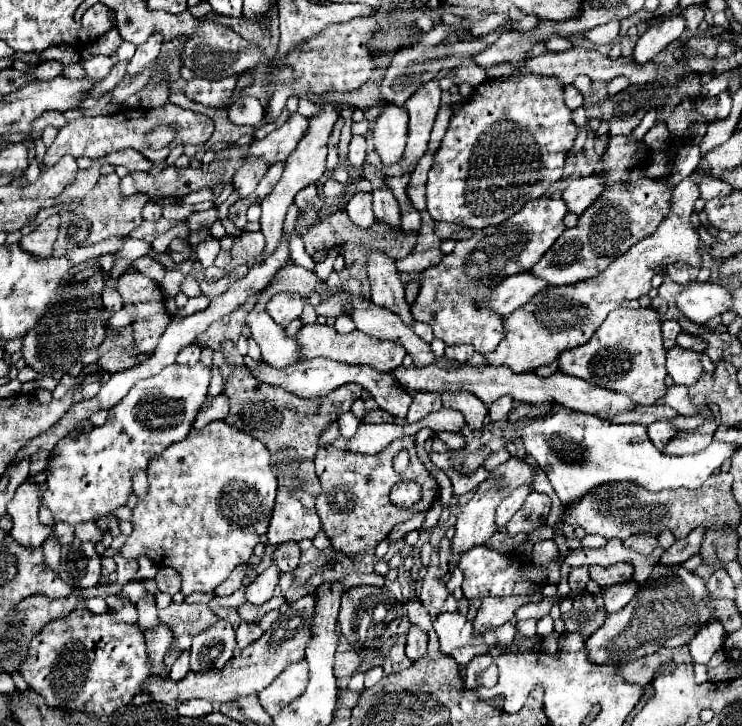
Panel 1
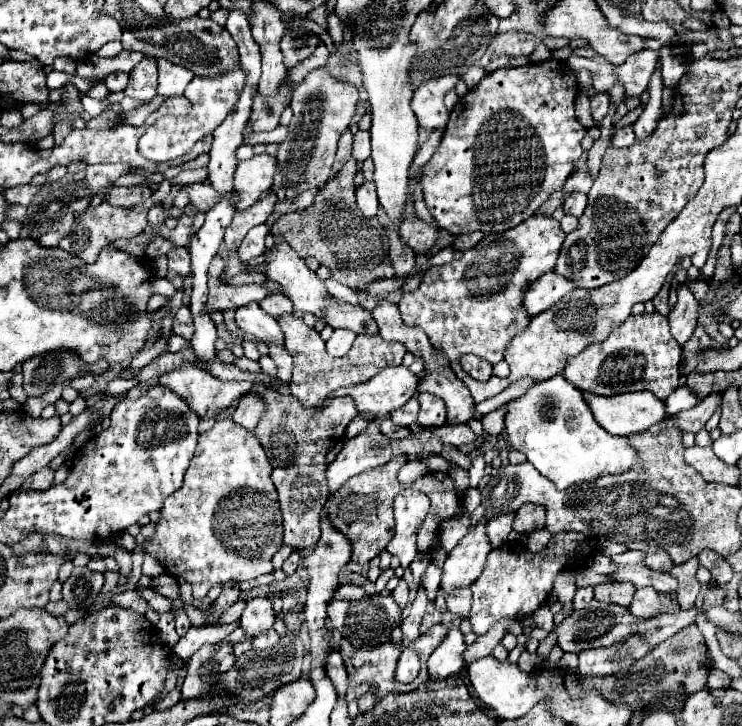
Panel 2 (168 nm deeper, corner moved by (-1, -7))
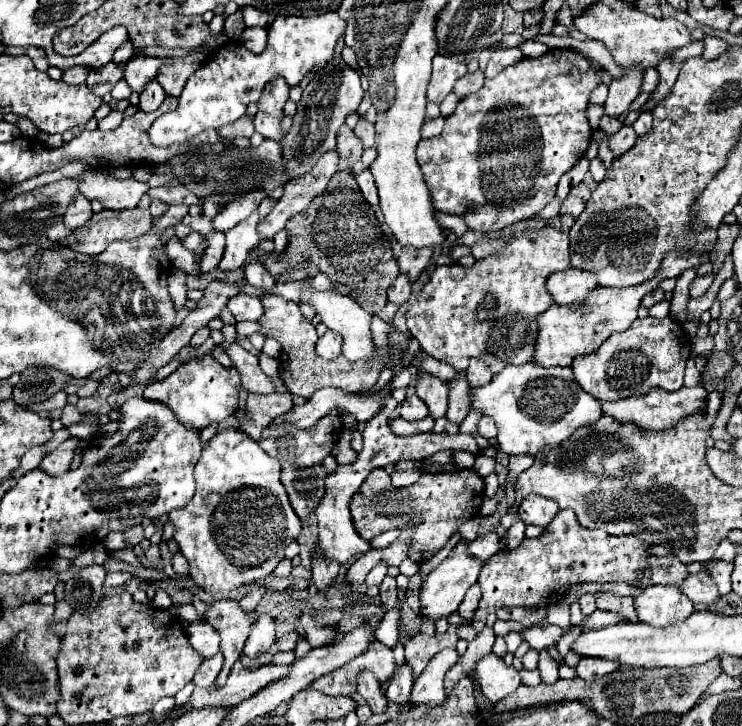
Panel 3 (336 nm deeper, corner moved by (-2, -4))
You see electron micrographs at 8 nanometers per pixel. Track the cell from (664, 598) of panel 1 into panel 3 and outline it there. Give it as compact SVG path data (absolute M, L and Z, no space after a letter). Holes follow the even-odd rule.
M581 657L577 665L577 675L585 681L593 681L595 677L607 675L619 669L619 661L603 661L601 657Z

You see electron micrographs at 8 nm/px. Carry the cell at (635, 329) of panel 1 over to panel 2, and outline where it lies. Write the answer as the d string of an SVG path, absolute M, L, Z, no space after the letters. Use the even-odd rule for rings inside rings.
M654 312L642 316L630 316L626 324L614 328L604 342L592 344L582 350L564 368L566 380L570 380L578 390L592 392L598 396L616 396L626 392L650 390L658 398L666 400L680 384L680 362L682 348L670 334L668 318Z

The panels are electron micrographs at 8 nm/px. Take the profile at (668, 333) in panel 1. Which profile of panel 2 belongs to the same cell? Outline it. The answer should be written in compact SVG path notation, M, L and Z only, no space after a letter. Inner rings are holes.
M682 284L678 288L678 302L668 316L672 336L678 340L680 346L686 344L686 340L692 336L692 332L698 324L698 306L700 306L698 300L692 296L692 292L686 288L686 284Z

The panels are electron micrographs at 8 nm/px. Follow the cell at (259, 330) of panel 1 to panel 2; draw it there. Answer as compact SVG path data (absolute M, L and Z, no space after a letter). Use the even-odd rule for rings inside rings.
M250 302L242 308L238 308L234 320L244 334L256 336L266 344L270 344L270 342L282 344L282 332L280 332L278 320L274 320L270 314L266 314L256 302Z

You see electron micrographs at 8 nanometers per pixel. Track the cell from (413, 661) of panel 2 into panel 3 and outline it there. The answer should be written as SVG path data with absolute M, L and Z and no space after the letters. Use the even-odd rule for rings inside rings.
M407 663L399 665L399 669L395 671L393 679L389 681L389 689L387 689L387 699L405 705L409 701L411 695L411 685L413 685L413 671Z

